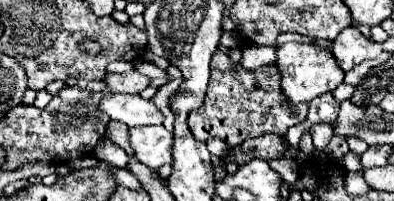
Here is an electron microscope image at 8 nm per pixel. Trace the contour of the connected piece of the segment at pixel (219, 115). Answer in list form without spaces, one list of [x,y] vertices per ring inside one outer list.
[[[215,52],[211,58],[211,78],[207,86],[205,106],[199,112],[189,114],[189,128],[193,136],[201,142],[209,138],[221,138],[229,146],[255,138],[262,134],[287,134],[287,128],[299,124],[307,116],[307,104],[289,106],[281,92],[281,74],[277,66],[261,66],[257,70],[243,70],[241,64],[229,70],[229,56],[225,52]]]

